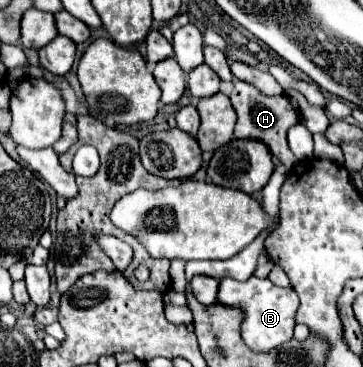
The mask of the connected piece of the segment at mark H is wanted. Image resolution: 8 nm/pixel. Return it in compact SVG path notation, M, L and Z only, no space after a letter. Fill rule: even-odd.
M236 80L234 82L234 90L230 94L230 102L238 114L238 122L236 122L236 128L234 128L234 138L254 138L254 140L260 140L264 142L270 152L274 156L280 158L280 162L284 166L290 166L294 168L296 166L296 158L294 154L290 152L288 148L288 140L286 140L286 132L300 122L290 98L286 98L284 94L280 96L266 96L262 92L256 90L256 86L250 86L248 82L242 82L242 80Z

